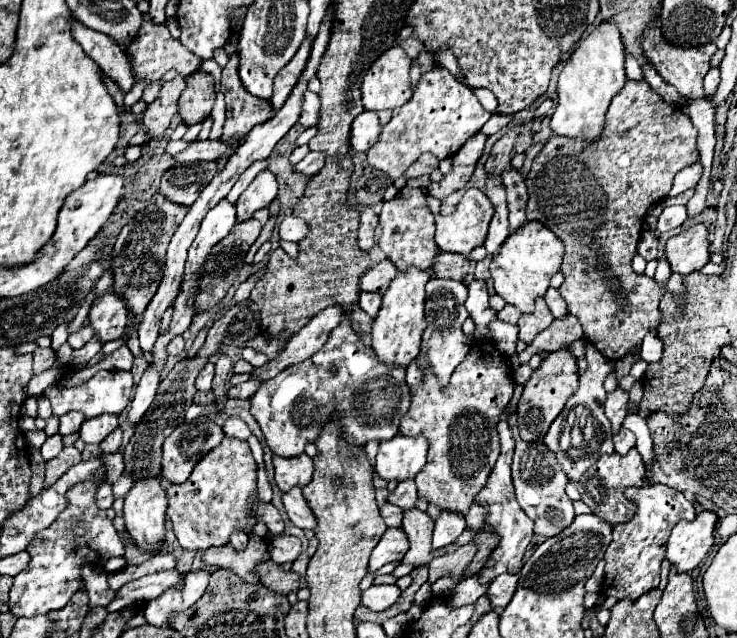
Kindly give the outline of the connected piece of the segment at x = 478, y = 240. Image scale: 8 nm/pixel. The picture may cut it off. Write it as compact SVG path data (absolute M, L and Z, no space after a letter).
M467 189L451 215L435 217L435 241L439 249L469 255L477 245L483 245L493 213L495 207L485 193L479 189Z

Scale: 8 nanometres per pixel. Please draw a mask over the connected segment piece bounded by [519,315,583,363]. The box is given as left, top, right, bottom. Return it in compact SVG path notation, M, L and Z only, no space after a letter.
M565 315L563 319L555 319L547 331L543 331L539 337L535 337L527 345L527 349L523 353L519 353L519 361L521 363L529 363L529 359L539 349L551 353L553 349L567 347L577 339L583 339L583 329L579 325L579 319L575 319L573 315Z

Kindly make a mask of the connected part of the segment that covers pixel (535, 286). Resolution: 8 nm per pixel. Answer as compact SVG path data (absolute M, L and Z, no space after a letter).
M527 221L505 239L501 249L493 257L489 271L495 281L495 291L505 303L515 305L521 313L533 313L533 301L545 295L551 277L561 267L561 261L563 243L559 241L559 237L555 237L555 233L551 233L551 229L547 229L543 223Z

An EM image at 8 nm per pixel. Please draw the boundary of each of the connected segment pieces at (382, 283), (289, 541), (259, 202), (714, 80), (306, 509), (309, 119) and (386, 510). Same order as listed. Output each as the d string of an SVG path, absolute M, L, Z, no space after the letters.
M385 259L367 269L367 273L361 277L359 287L361 287L361 291L375 291L375 293L383 295L387 291L389 283L395 279L395 275L397 275L395 265L389 259Z
M279 535L279 537L267 537L267 553L271 561L275 563L287 563L295 561L301 553L301 541L293 535Z
M261 171L251 185L241 193L236 203L236 223L247 221L261 207L267 207L277 197L277 181L271 171Z
M711 69L711 71L705 75L705 81L703 81L705 97L711 97L711 95L715 95L717 87L719 87L719 69Z
M299 487L283 493L283 505L285 505L285 511L289 515L289 519L301 527L301 529L315 529L315 515L311 511L311 507L307 505L303 493Z
M313 91L303 93L303 107L301 107L301 119L299 123L303 127L315 127L319 121L319 95Z
M385 503L379 511L381 511L381 517L383 517L387 527L401 527L401 519L403 519L403 509L401 507Z

